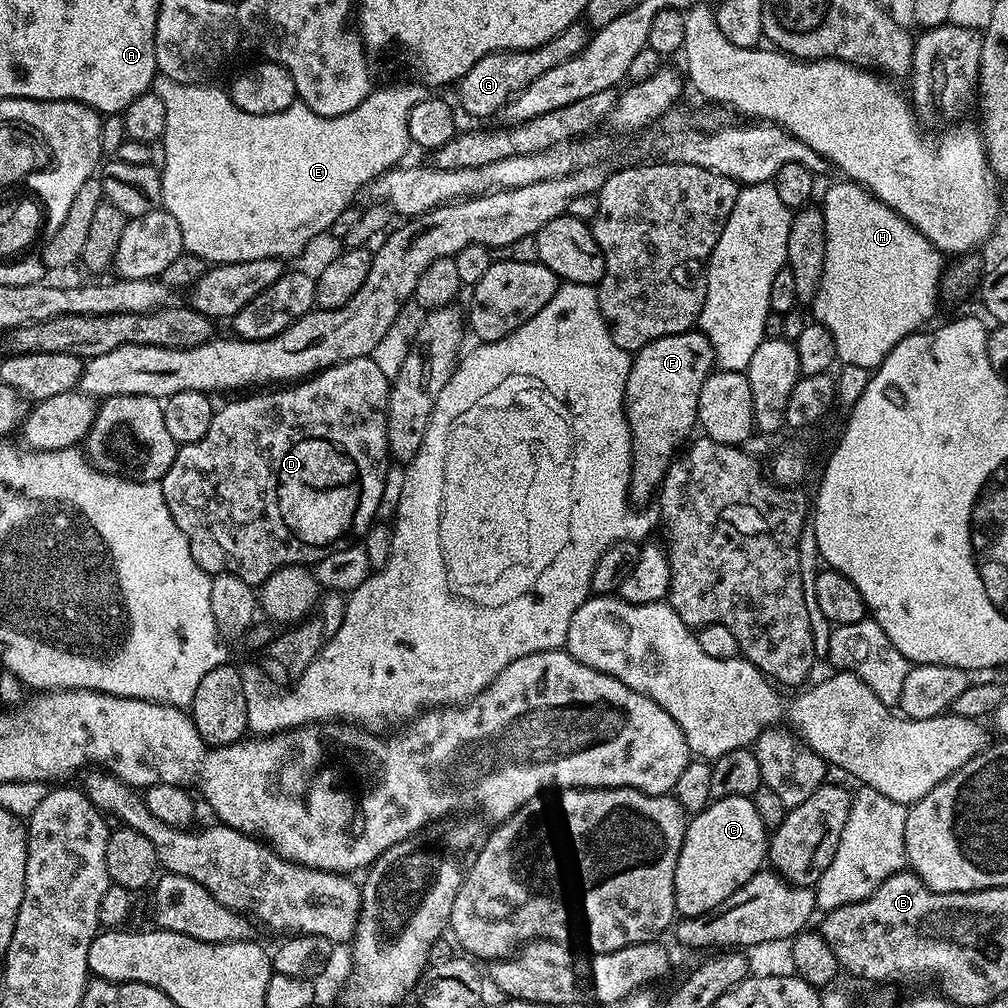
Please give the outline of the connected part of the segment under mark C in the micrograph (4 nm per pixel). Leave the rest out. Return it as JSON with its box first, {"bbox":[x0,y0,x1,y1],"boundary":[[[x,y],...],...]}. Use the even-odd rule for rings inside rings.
{"bbox":[674,797,769,918],"boundary":[[[749,797],[713,800],[707,808],[695,813],[687,821],[674,874],[677,913],[684,918],[701,916],[726,902],[734,890],[765,867],[769,839],[769,829],[758,818],[758,810],[754,810],[754,802]]]}

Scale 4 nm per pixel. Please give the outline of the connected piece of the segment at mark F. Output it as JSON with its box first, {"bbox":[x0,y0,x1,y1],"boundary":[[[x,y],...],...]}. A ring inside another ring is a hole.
{"bbox":[624,330,716,502],"boundary":[[[699,330],[658,338],[632,356],[630,378],[624,387],[624,413],[632,431],[632,473],[628,483],[628,494],[633,501],[639,502],[650,496],[655,497],[659,493],[668,467],[681,451],[685,441],[693,435],[692,427],[694,429],[697,427],[698,394],[702,394],[702,386],[713,371],[715,363],[716,356],[712,352],[710,342]]]}

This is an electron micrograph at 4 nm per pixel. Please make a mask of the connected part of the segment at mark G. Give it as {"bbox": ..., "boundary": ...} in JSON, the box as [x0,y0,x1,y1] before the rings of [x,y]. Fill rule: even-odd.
{"bbox":[454,22,589,116],"boundary":[[[577,22],[566,26],[562,34],[554,34],[550,42],[537,48],[486,54],[486,58],[474,62],[474,66],[470,66],[470,70],[466,70],[464,77],[455,85],[454,91],[460,99],[459,111],[464,111],[468,116],[492,116],[495,112],[496,115],[503,113],[504,107],[522,90],[526,90],[530,82],[542,78],[546,70],[554,70],[554,66],[562,66],[562,62],[574,58],[574,54],[584,49],[589,39],[589,29],[583,23]]]}

